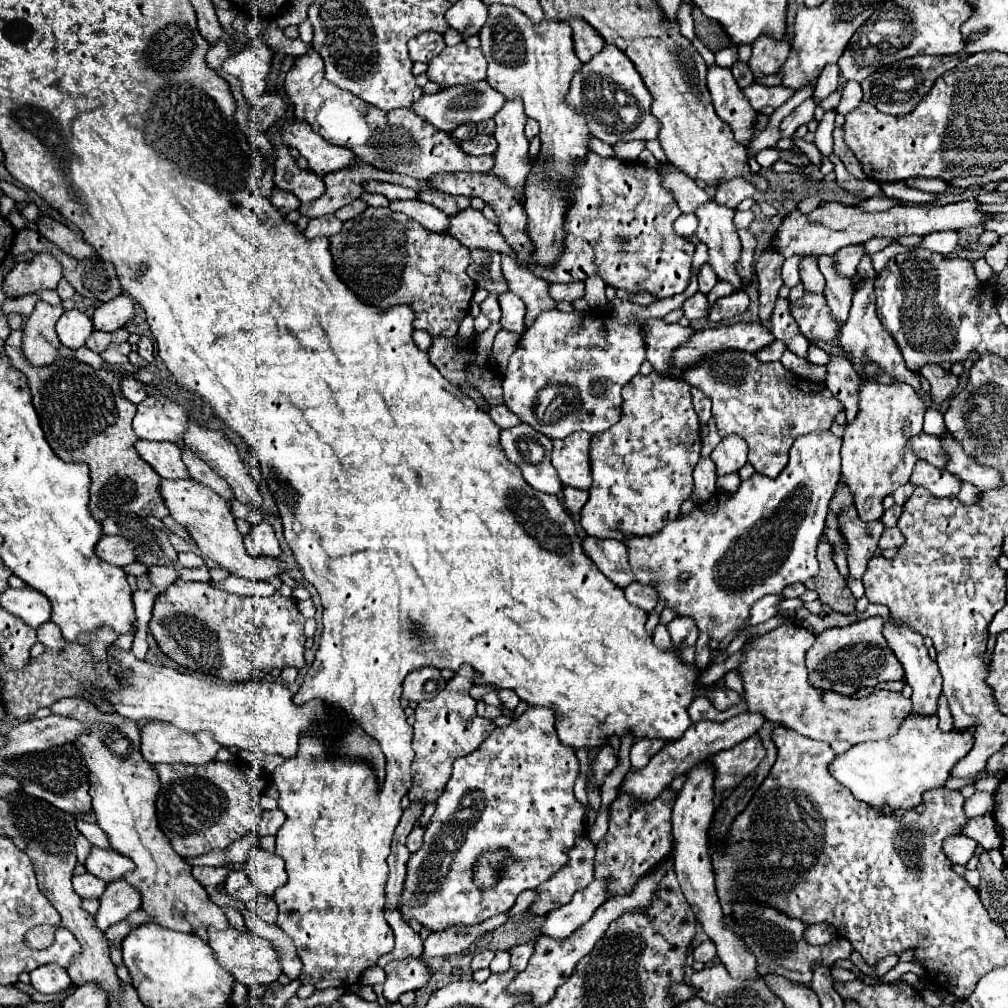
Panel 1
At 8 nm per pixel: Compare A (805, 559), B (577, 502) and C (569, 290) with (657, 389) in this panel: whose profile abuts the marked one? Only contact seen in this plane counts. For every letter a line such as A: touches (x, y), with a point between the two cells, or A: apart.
A: touches (655, 534)
B: touches (584, 503)
C: apart

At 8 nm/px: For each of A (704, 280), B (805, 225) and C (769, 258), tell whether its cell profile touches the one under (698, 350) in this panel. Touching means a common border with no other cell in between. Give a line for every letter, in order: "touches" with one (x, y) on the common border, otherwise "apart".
A: apart
B: apart
C: touches (764, 327)

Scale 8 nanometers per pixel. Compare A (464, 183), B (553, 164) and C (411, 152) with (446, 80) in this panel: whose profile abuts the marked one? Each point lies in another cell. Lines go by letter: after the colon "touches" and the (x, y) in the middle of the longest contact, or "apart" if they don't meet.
A: apart
B: touches (486, 61)
C: apart

